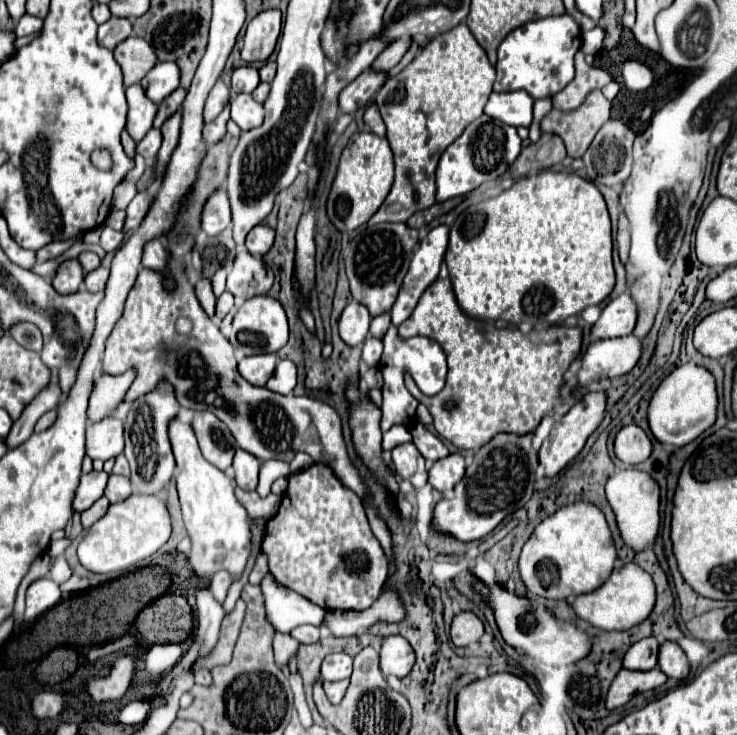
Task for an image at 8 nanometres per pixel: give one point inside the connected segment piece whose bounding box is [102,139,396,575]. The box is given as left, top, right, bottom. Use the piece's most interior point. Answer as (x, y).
(202, 367)

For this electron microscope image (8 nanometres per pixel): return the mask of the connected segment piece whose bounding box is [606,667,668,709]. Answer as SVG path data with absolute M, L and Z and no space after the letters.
M656 667L650 671L630 671L622 669L616 679L612 681L612 687L606 697L606 707L616 709L626 705L636 693L644 693L650 689L656 689L666 683L666 675Z

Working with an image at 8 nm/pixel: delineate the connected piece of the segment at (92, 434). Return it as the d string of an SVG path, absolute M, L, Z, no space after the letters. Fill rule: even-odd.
M116 417L88 423L86 427L86 455L92 459L110 459L124 451L124 427Z

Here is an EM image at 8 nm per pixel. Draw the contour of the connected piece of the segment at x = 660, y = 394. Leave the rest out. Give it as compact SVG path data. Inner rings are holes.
M694 363L680 365L656 389L648 407L648 423L652 435L660 443L684 447L714 425L716 411L718 411L718 391L714 375L708 369Z

